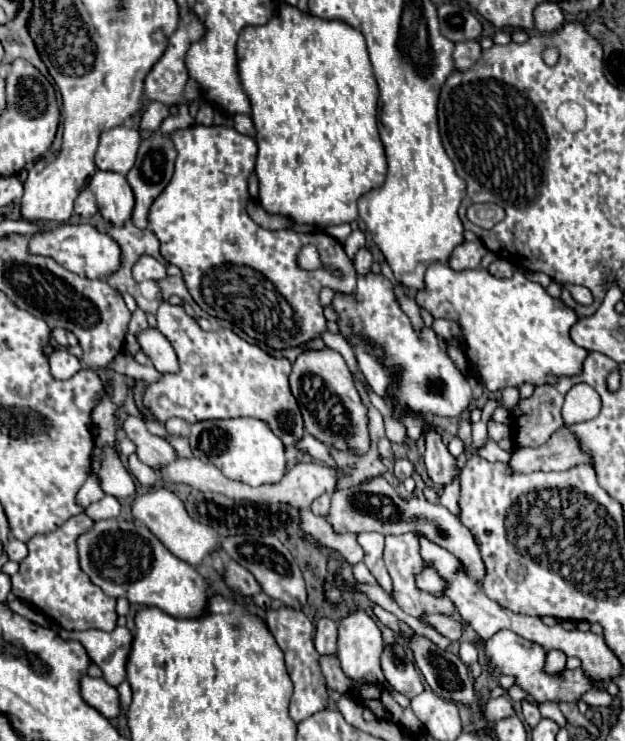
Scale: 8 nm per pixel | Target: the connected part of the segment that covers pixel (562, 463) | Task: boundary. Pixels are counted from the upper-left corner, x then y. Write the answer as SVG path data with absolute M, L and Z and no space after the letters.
M562 426L556 430L544 446L538 448L520 448L508 462L512 470L520 472L552 472L552 470L568 470L572 466L592 462L592 456L582 450L578 438Z

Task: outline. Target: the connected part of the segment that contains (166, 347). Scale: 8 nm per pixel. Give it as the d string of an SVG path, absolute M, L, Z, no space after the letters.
M146 328L138 334L138 344L142 352L150 358L150 362L156 366L158 372L176 372L178 362L176 362L176 352L168 338L160 334L158 328Z

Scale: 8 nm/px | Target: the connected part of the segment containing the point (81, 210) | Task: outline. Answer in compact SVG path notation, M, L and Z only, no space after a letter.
M84 188L84 190L78 194L78 198L76 198L76 202L74 202L74 212L80 214L82 218L92 218L92 216L98 212L98 208L96 208L96 198L94 198L94 194L92 194L88 188Z

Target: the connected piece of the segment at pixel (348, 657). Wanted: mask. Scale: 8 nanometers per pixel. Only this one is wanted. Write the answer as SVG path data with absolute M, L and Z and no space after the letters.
M354 610L346 618L338 622L338 650L336 656L342 664L342 670L360 682L368 684L384 684L384 674L380 670L380 654L384 650L384 642L380 636L380 628L376 622L364 612L364 610Z

